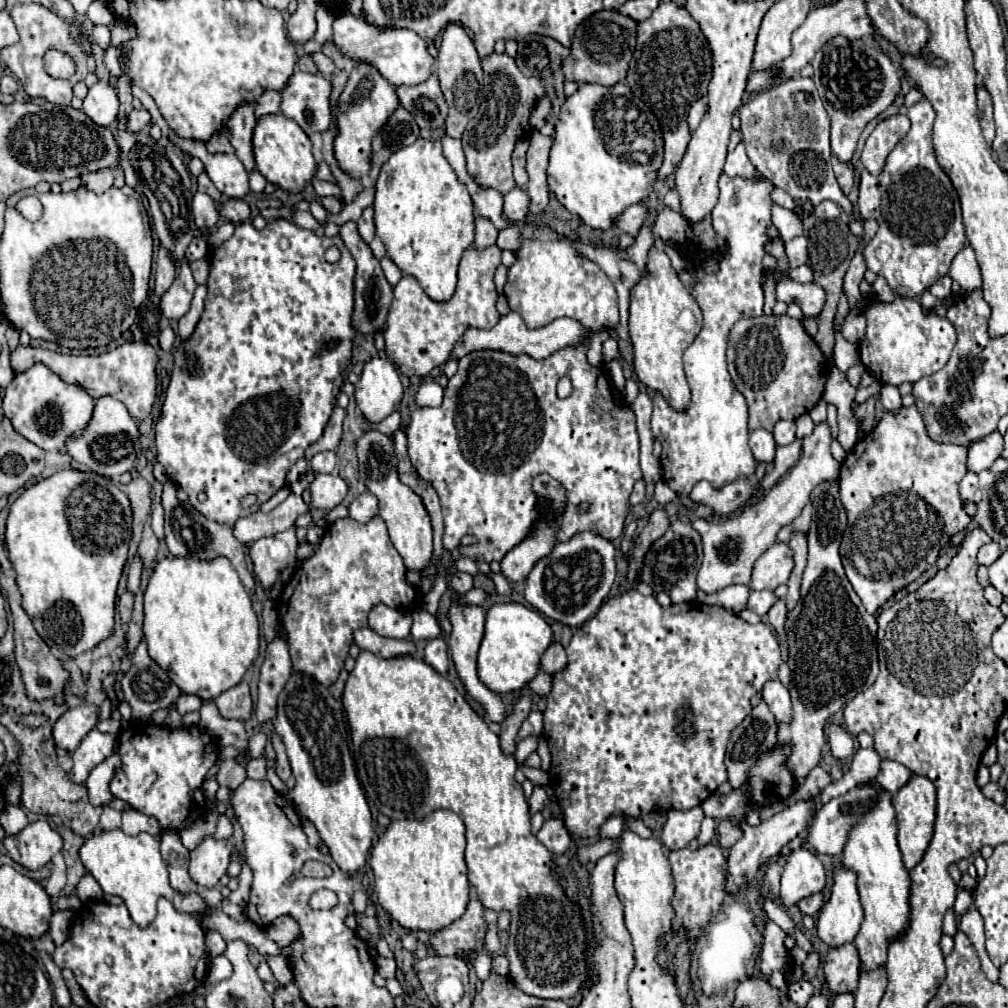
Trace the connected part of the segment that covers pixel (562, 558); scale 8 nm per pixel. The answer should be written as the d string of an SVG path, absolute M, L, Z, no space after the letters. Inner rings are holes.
M576 532L568 542L558 542L552 552L540 558L526 578L526 600L546 614L568 626L584 624L600 608L602 600L616 578L616 548L596 532Z

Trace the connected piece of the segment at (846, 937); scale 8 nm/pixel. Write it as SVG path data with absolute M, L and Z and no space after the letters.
M838 866L830 900L818 914L818 936L830 948L854 942L862 924L862 904L858 898L854 872Z

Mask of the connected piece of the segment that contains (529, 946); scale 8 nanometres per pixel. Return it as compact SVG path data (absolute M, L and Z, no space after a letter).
M362 650L346 680L342 702L352 730L356 774L368 800L390 820L418 820L440 808L456 812L466 827L468 880L476 886L480 902L484 908L496 912L512 912L510 944L506 948L512 982L530 996L572 1000L588 980L588 966L584 960L588 936L582 926L580 906L572 904L556 882L558 874L552 870L550 852L530 832L528 802L522 786L514 780L518 768L514 756L502 752L498 736L490 732L488 724L474 712L456 686L412 654L380 658Z

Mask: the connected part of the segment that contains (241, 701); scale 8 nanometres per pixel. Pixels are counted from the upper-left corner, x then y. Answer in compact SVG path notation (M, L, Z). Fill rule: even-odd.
M242 680L238 686L222 692L216 698L216 706L222 716L234 718L234 720L248 720L252 714L252 700L250 700L250 690L248 682Z

